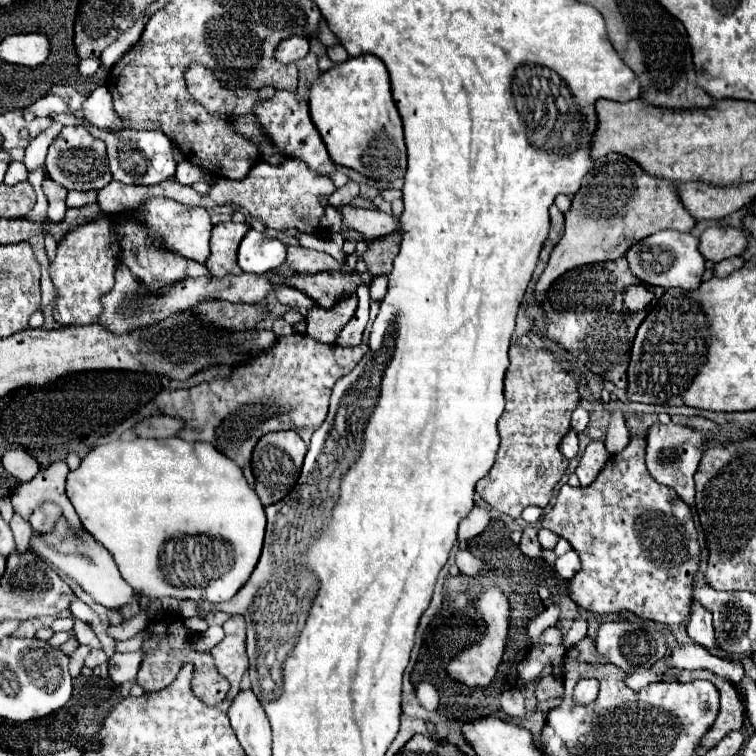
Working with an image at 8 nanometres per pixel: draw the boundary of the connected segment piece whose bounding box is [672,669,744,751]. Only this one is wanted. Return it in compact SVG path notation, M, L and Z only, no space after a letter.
M672 669L678 681L692 681L692 679L710 679L714 681L716 689L720 691L720 713L714 721L714 725L710 727L710 731L706 731L706 735L700 741L700 747L704 747L706 751L716 747L716 743L732 729L742 729L744 723L744 701L740 691L736 689L734 683L730 683L728 679L712 673L712 671L686 671L686 669Z

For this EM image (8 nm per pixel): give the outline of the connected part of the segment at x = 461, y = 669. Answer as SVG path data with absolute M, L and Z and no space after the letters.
M490 587L478 595L474 607L478 609L478 613L484 619L484 635L478 643L464 649L462 655L458 655L456 659L452 659L448 663L448 675L454 681L464 683L466 687L486 687L494 679L498 663L500 663L502 653L504 653L504 643L506 643L506 635L508 635L508 621L510 621L510 603L508 603L508 597L498 587Z

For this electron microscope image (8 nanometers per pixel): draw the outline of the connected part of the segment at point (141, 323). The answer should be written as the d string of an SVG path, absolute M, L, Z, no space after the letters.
M282 263L282 267L276 267L274 271L266 273L266 275L250 275L250 273L242 273L242 275L226 275L222 279L216 277L198 277L198 279L186 279L180 283L174 283L172 287L164 289L162 295L152 295L150 291L146 291L130 273L130 269L126 265L120 265L116 271L116 283L114 289L102 297L102 305L104 305L104 313L100 317L98 323L102 323L104 327L108 327L114 333L126 333L138 327L146 327L152 323L158 323L170 315L174 315L176 311L188 309L198 305L200 301L206 299L224 299L224 301L232 301L232 303L260 303L270 291L276 289L276 283L272 281L272 277L290 277L296 275L296 269L290 263Z

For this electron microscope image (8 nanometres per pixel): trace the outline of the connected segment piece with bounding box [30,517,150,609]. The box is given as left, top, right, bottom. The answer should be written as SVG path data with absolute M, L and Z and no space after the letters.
M60 517L54 523L54 529L50 533L32 535L32 539L30 539L30 551L36 553L38 557L42 557L44 561L52 563L66 577L74 579L96 603L100 603L100 605L104 605L108 609L120 609L122 605L128 605L132 601L140 601L140 603L144 603L144 601L148 603L150 601L150 597L132 591L132 587L122 579L116 561L104 549L104 545L100 545L90 533L76 531L66 521L66 517Z

